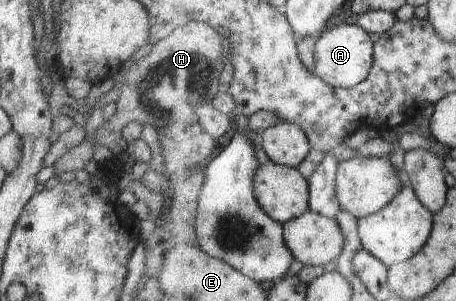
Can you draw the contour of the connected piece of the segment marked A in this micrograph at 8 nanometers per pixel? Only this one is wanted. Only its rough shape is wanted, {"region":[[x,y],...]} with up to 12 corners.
{"region":[[359,23],[318,40],[315,73],[356,88],[371,75],[375,42]]}

